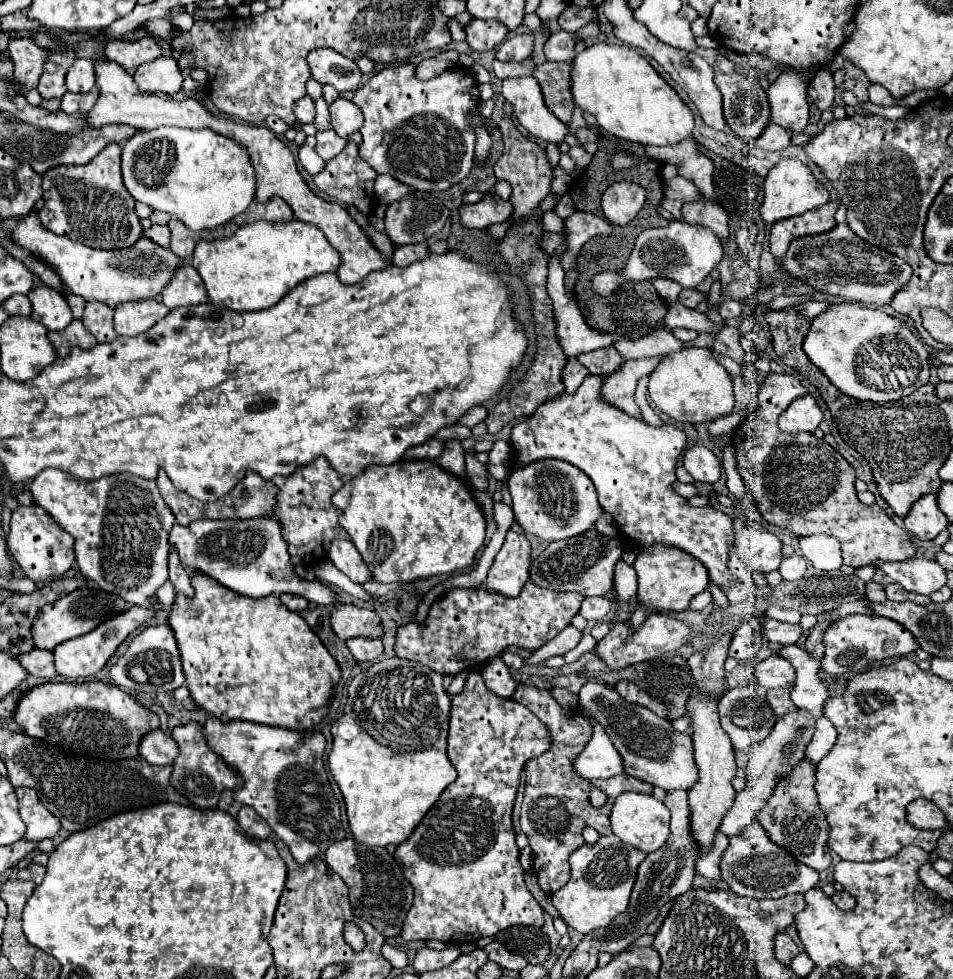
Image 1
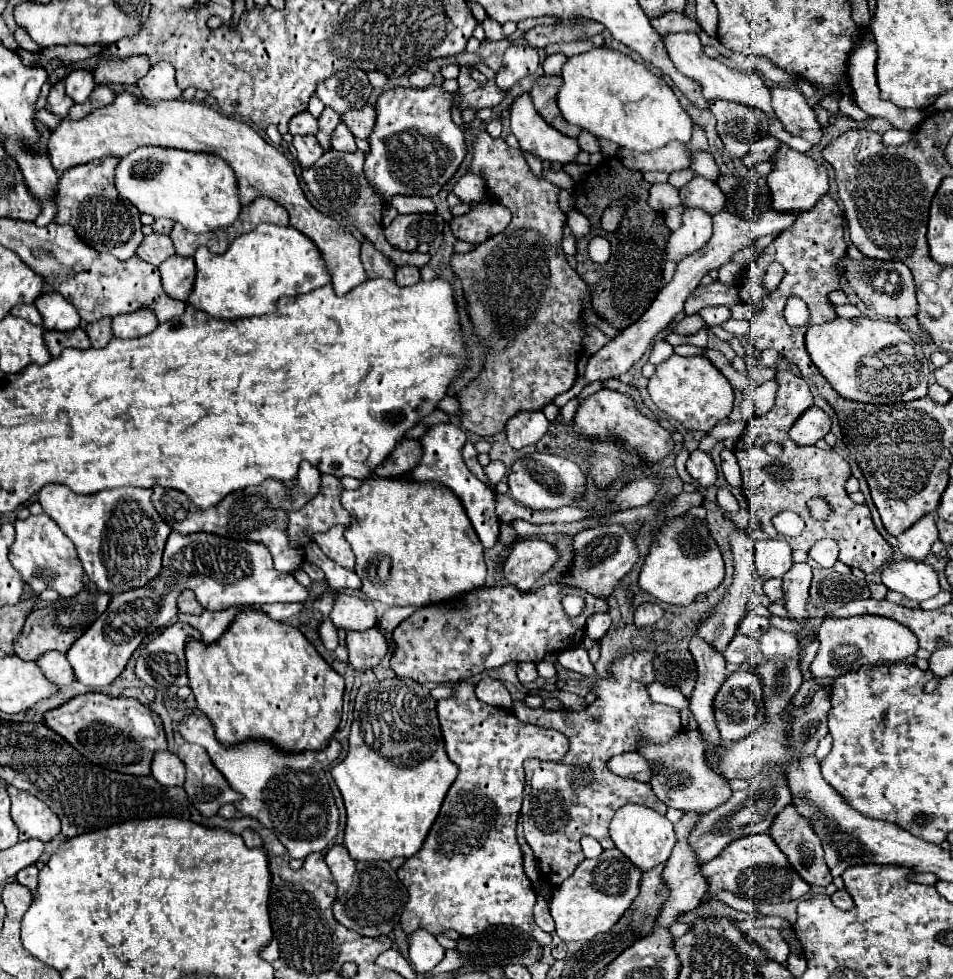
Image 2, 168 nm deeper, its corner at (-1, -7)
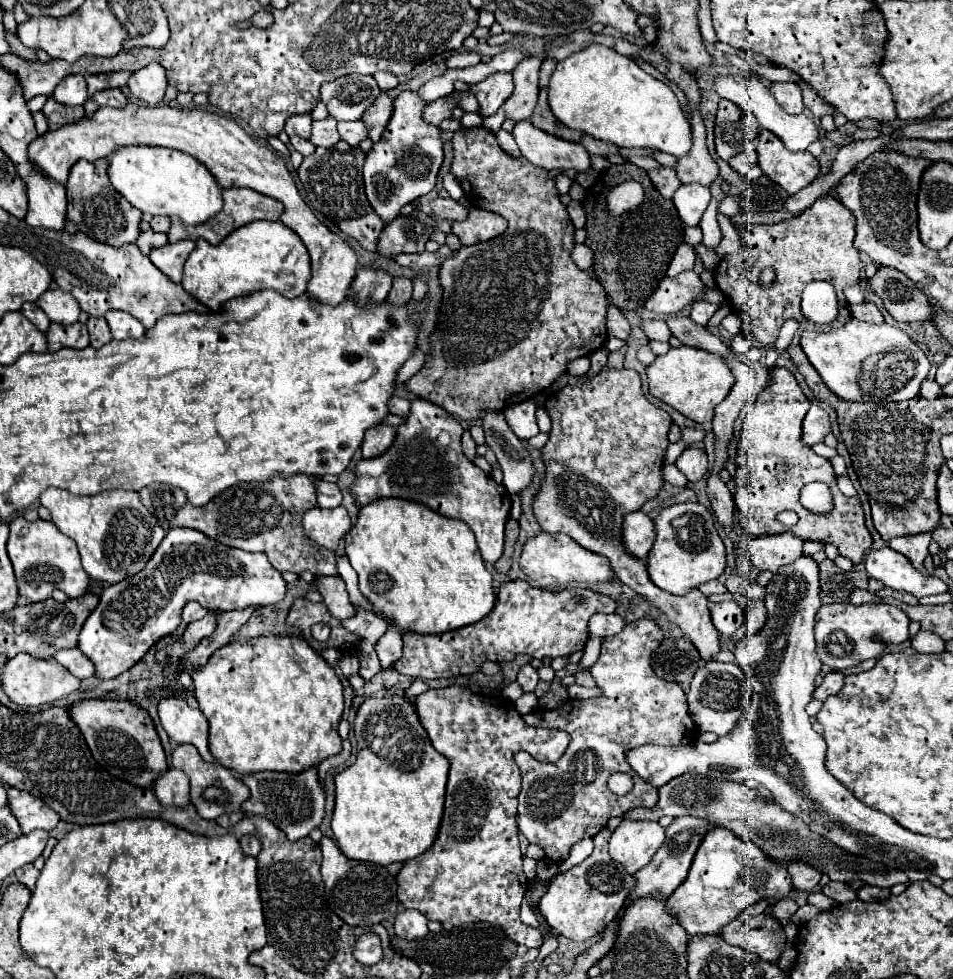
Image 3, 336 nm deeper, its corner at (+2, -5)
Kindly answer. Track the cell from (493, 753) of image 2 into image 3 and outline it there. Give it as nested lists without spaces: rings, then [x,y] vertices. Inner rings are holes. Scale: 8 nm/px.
[[[451,685],[443,689],[429,689],[415,697],[415,707],[423,727],[429,733],[433,747],[445,755],[451,763],[445,811],[439,825],[437,839],[433,845],[415,859],[403,863],[397,875],[397,899],[405,909],[417,909],[429,921],[449,921],[451,925],[467,925],[487,921],[501,927],[515,943],[529,949],[543,945],[541,931],[527,927],[519,919],[521,901],[529,889],[529,881],[521,869],[523,853],[519,851],[519,829],[517,829],[517,795],[521,789],[521,773],[513,755],[517,751],[527,751],[539,761],[557,761],[567,745],[569,733],[559,729],[539,729],[527,727],[517,713],[513,701],[503,697],[489,697],[483,693],[473,693],[465,685]]]

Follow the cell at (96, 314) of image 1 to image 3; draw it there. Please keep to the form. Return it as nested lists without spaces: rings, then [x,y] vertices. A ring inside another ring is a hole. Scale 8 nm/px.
[[[89,317],[87,329],[89,329],[89,337],[91,337],[91,347],[95,347],[95,349],[103,347],[105,343],[109,343],[113,339],[109,325],[103,317]]]

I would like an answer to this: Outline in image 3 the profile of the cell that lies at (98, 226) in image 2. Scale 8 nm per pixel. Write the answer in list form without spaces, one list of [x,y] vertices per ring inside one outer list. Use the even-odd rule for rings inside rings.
[[[107,159],[99,161],[77,161],[71,167],[69,179],[67,179],[67,221],[65,231],[75,233],[81,231],[87,237],[111,245],[111,247],[123,247],[127,243],[135,243],[139,237],[139,223],[141,223],[141,211],[135,209],[131,203],[127,203],[115,189],[111,187],[111,181],[107,177]]]

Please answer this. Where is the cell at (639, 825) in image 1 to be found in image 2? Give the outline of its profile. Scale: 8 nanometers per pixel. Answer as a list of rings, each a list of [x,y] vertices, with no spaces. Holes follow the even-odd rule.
[[[626,805],[620,807],[610,823],[610,835],[612,841],[616,843],[616,847],[640,869],[640,871],[648,871],[660,863],[664,863],[670,853],[672,847],[676,843],[676,833],[674,833],[674,825],[658,815],[656,811],[650,811],[648,807],[642,805]]]

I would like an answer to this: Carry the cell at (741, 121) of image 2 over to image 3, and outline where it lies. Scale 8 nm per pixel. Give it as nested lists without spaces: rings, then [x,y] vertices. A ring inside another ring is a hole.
[[[721,99],[715,119],[715,145],[717,155],[723,161],[729,161],[737,155],[745,143],[753,141],[759,133],[759,123],[751,113],[743,113],[735,103]]]

